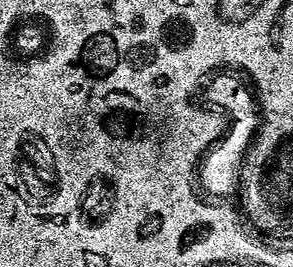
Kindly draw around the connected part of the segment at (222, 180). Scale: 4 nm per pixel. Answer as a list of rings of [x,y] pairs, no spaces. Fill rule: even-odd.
[[[225,63],[212,67],[203,77],[203,105],[199,105],[199,113],[215,113],[219,121],[219,137],[211,141],[211,145],[203,145],[199,152],[199,161],[195,161],[195,201],[199,205],[219,205],[219,201],[231,201],[231,197],[243,197],[247,189],[239,185],[243,181],[243,173],[247,173],[247,161],[255,157],[255,141],[259,141],[259,129],[263,129],[263,96],[259,90],[259,81],[244,65]],[[227,129],[235,129],[231,133],[231,141],[227,141]]]

